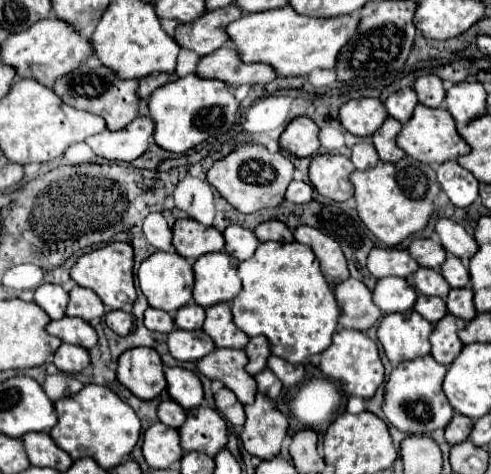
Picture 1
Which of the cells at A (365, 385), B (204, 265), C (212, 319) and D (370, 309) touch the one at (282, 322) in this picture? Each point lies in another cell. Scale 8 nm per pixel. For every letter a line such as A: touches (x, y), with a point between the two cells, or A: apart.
A: touches (331, 340)
B: touches (240, 279)
C: touches (235, 323)
D: touches (338, 306)

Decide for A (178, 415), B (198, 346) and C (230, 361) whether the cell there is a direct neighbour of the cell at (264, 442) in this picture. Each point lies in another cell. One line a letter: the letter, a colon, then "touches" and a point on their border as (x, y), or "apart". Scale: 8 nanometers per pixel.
A: apart
B: apart
C: touches (253, 400)

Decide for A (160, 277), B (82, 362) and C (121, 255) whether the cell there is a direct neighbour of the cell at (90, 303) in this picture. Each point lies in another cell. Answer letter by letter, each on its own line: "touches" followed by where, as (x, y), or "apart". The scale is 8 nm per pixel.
A: apart
B: apart
C: touches (94, 293)

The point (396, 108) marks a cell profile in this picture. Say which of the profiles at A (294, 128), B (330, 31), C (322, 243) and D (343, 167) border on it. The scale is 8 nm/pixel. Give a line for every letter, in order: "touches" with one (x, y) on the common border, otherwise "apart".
A: apart
B: apart
C: apart
D: apart

